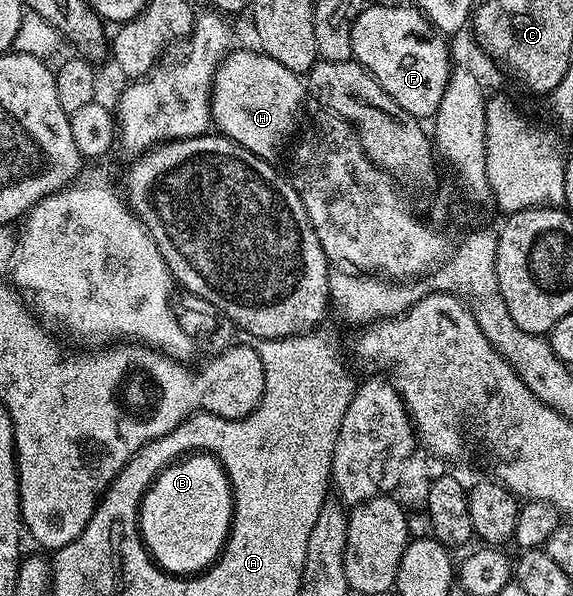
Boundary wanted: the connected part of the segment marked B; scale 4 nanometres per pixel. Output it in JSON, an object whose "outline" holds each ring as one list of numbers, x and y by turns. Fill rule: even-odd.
{"outline":[[179,444,165,460,157,478,153,478,151,485,140,493,139,505,136,505,136,533,164,575,172,579,202,579,226,557,227,540,233,534,233,521,237,518,236,510,237,490,233,478,225,470,225,462,207,450]]}

